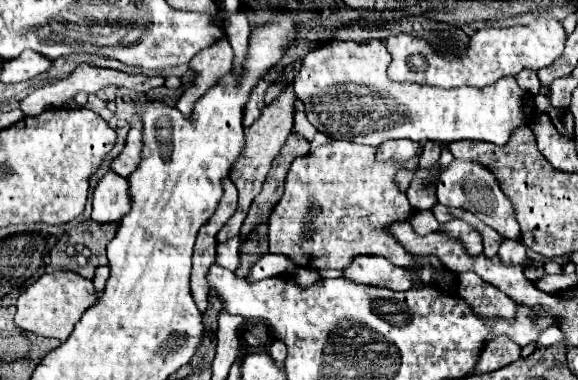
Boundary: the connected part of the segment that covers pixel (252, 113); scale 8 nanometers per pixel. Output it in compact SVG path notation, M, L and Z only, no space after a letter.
M252 91L252 97L248 101L248 109L244 109L244 125L252 125L252 121L256 121L260 117L260 109L256 105L256 91Z

